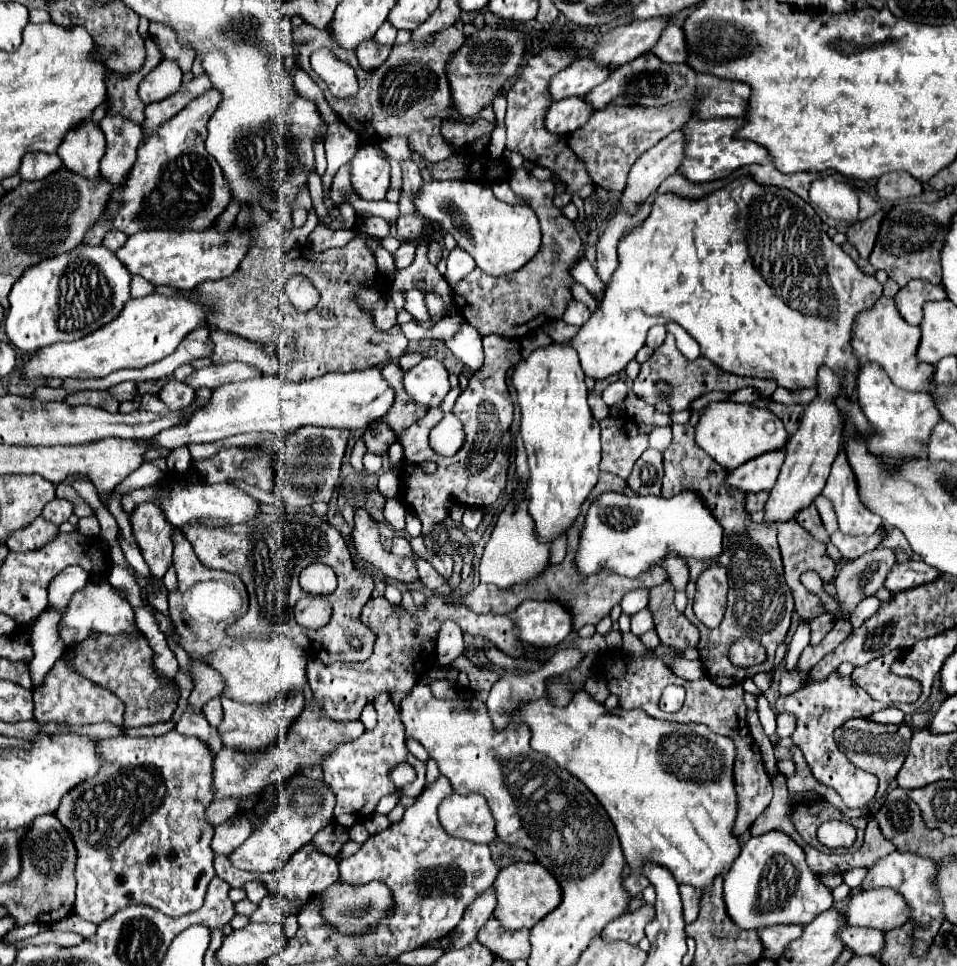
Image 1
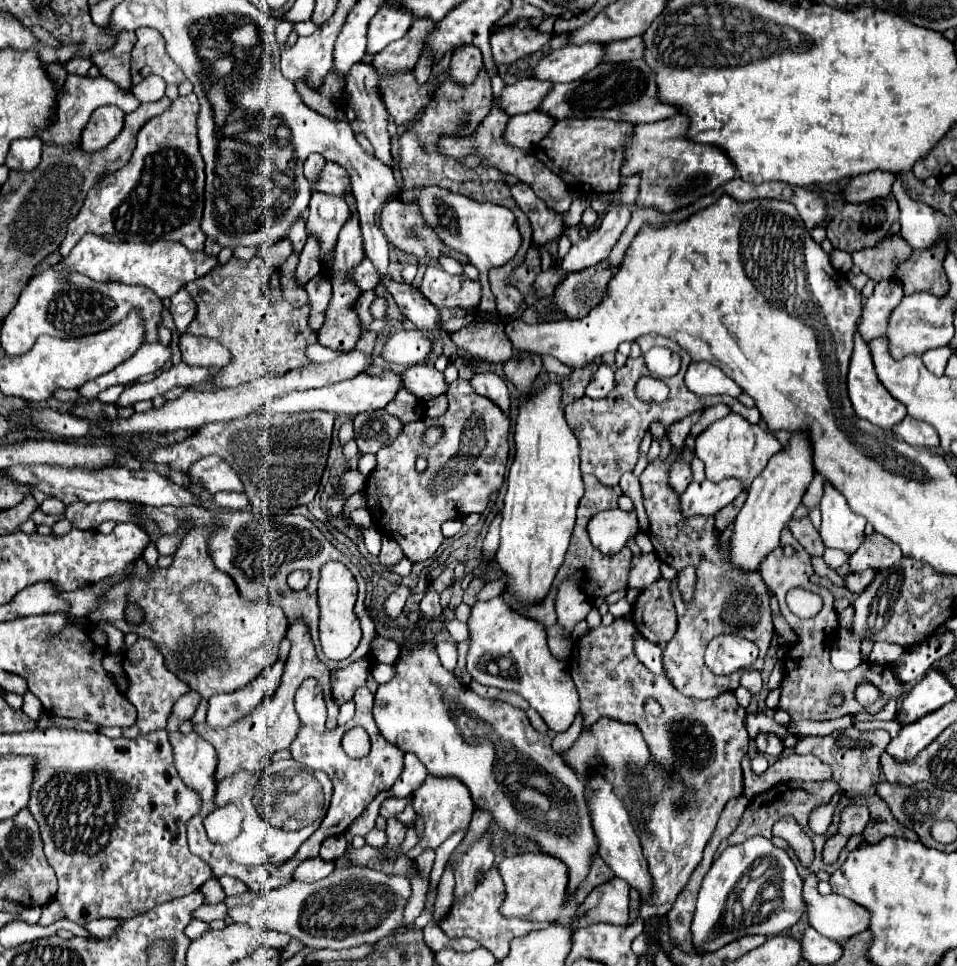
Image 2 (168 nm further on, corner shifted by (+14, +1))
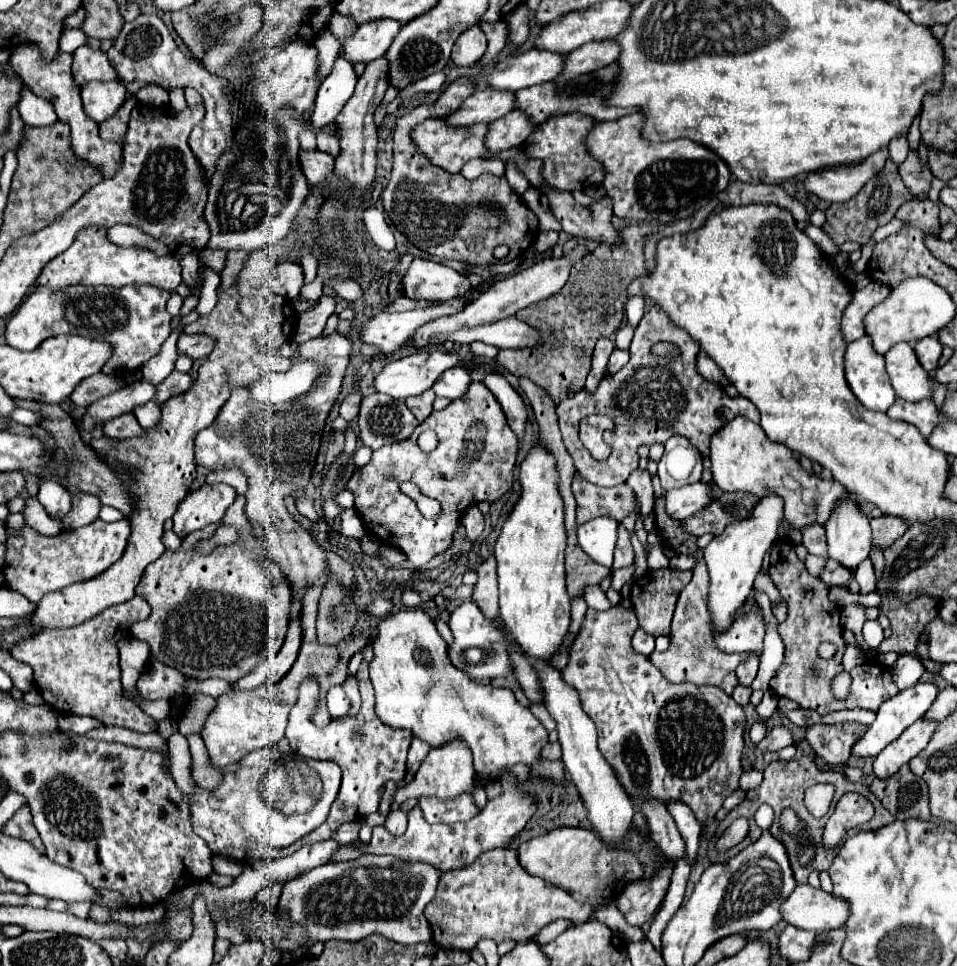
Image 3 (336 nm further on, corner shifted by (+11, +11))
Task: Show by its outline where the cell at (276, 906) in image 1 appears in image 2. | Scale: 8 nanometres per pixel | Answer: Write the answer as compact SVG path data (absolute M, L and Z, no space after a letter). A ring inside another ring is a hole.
M340 868L334 870L330 876L318 882L298 882L286 884L284 888L276 888L276 892L260 894L250 902L252 914L250 922L258 922L266 930L284 932L292 938L298 938L310 948L352 948L360 946L364 942L376 944L380 938L390 936L392 930L404 926L402 920L402 908L410 896L410 882L400 876L384 876L382 872L372 872L366 868Z

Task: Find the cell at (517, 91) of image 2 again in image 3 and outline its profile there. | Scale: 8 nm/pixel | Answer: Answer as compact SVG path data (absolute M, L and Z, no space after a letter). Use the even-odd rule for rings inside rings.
M481 90L471 94L455 112L445 116L449 128L469 128L473 124L491 124L497 118L511 112L511 98L515 94L503 94L497 90Z

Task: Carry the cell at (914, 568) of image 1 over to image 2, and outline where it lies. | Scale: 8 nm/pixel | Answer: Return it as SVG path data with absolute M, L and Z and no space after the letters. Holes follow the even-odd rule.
M868 568L868 570L858 572L858 574L846 574L846 576L844 576L844 580L846 580L846 586L848 586L848 590L850 590L850 592L860 594L860 592L864 592L864 590L868 588L868 584L874 580L874 576L876 576L876 574L878 574L878 570Z

